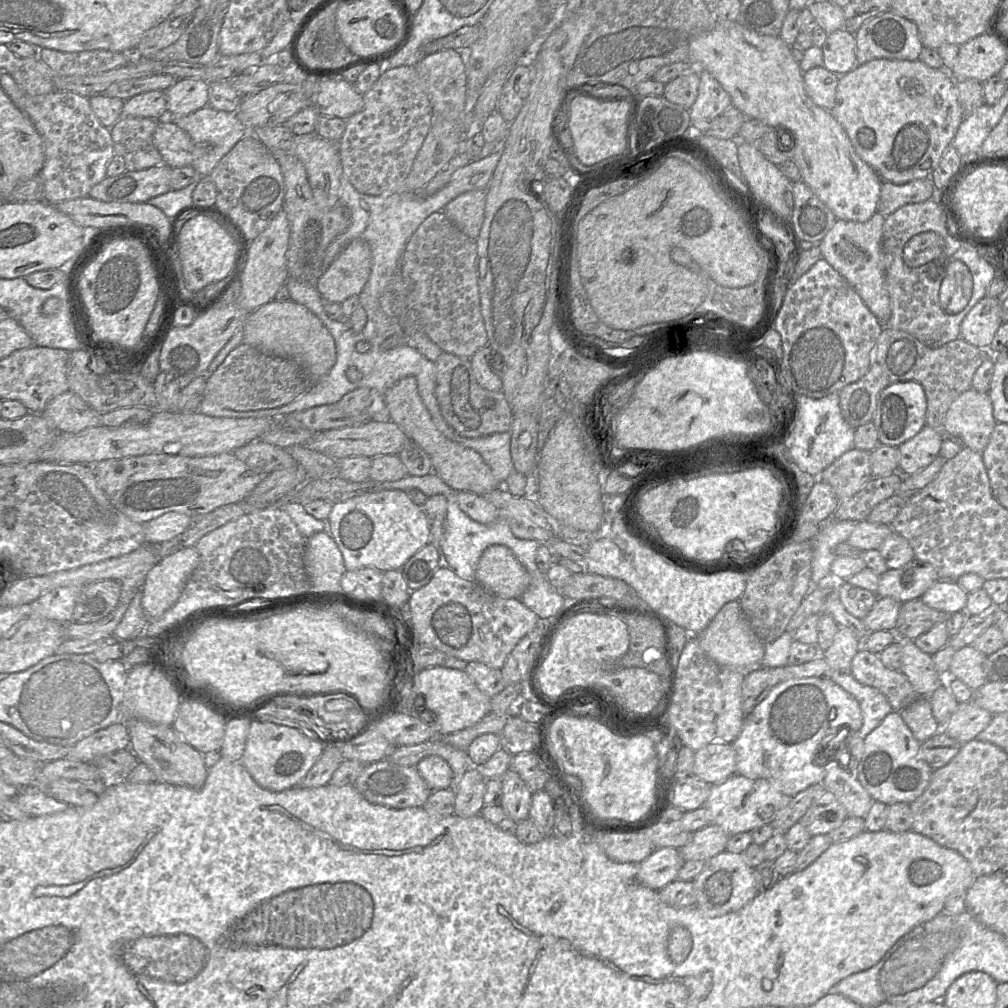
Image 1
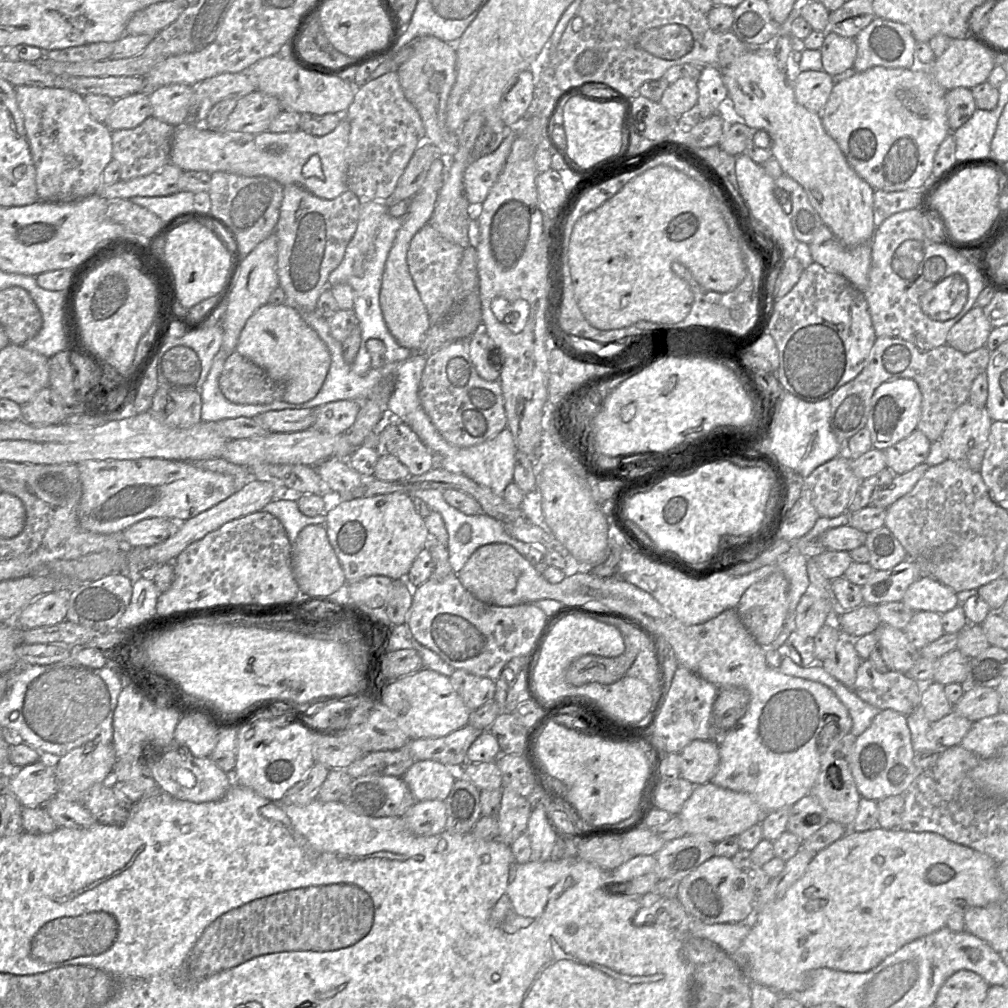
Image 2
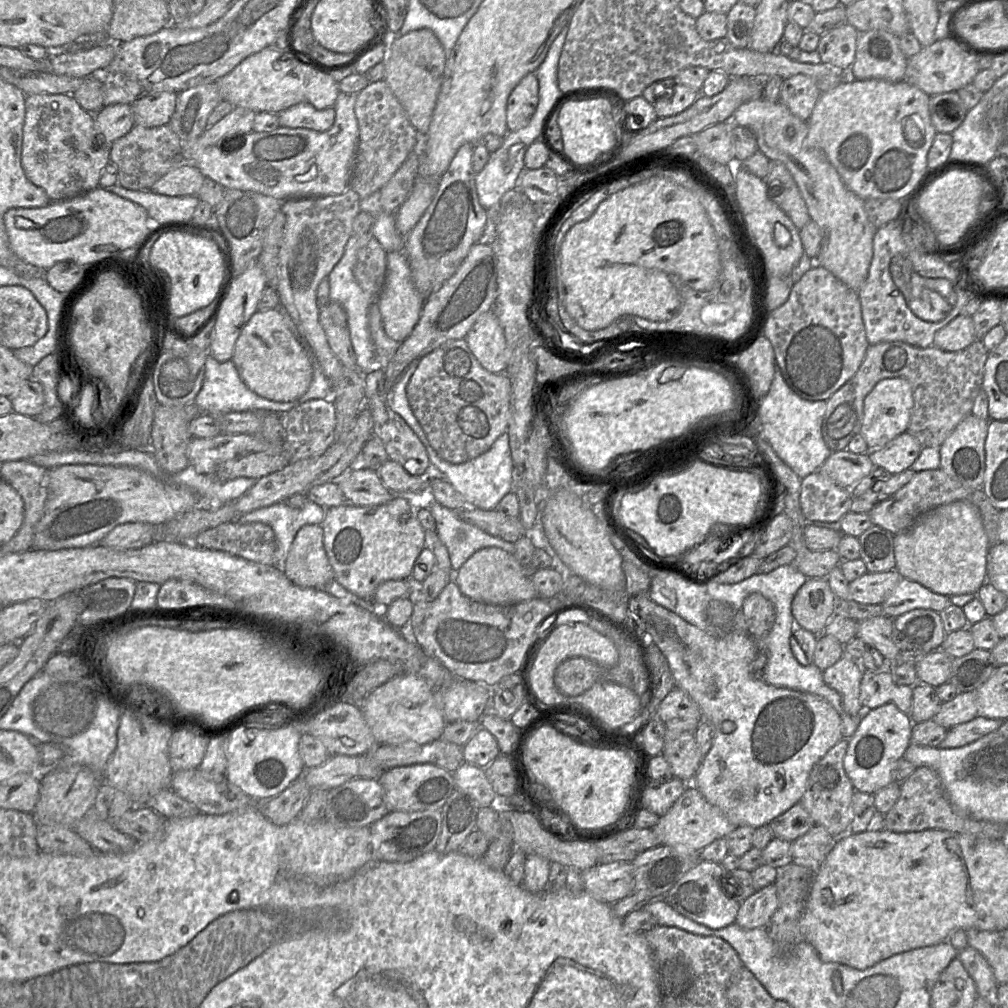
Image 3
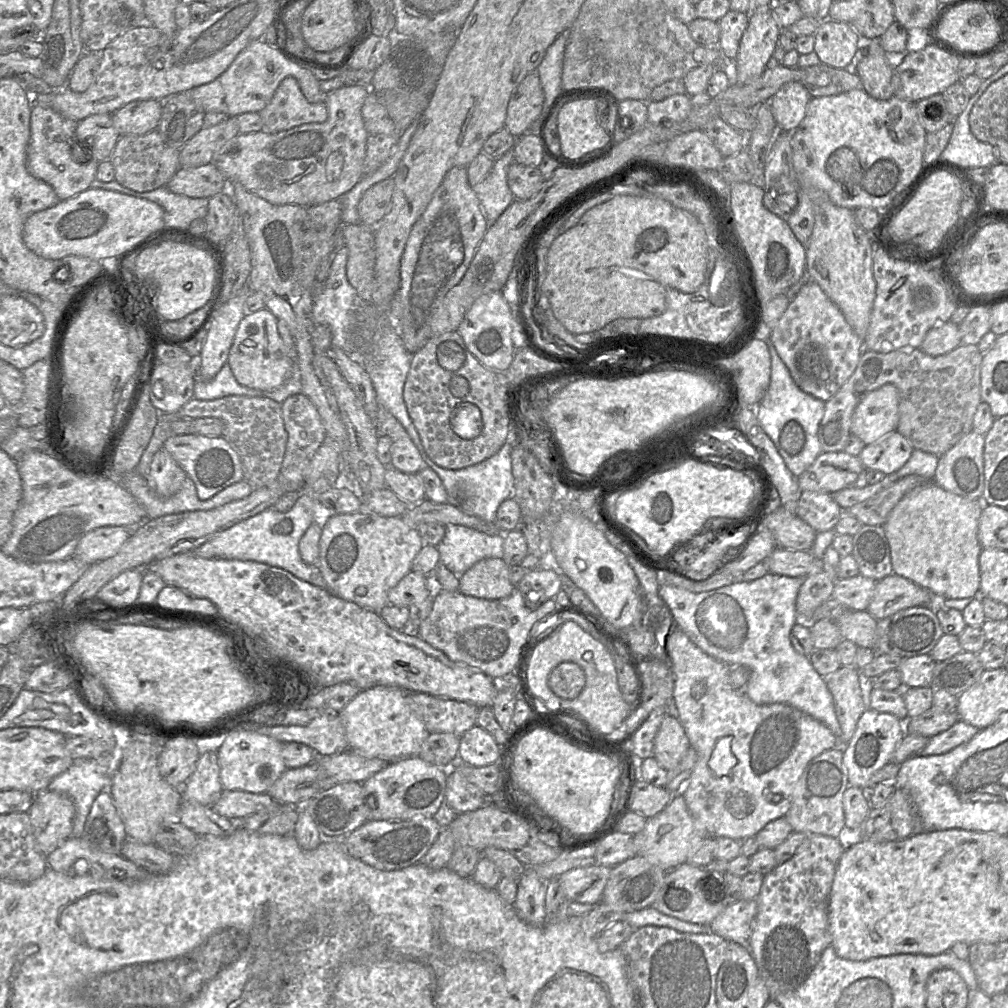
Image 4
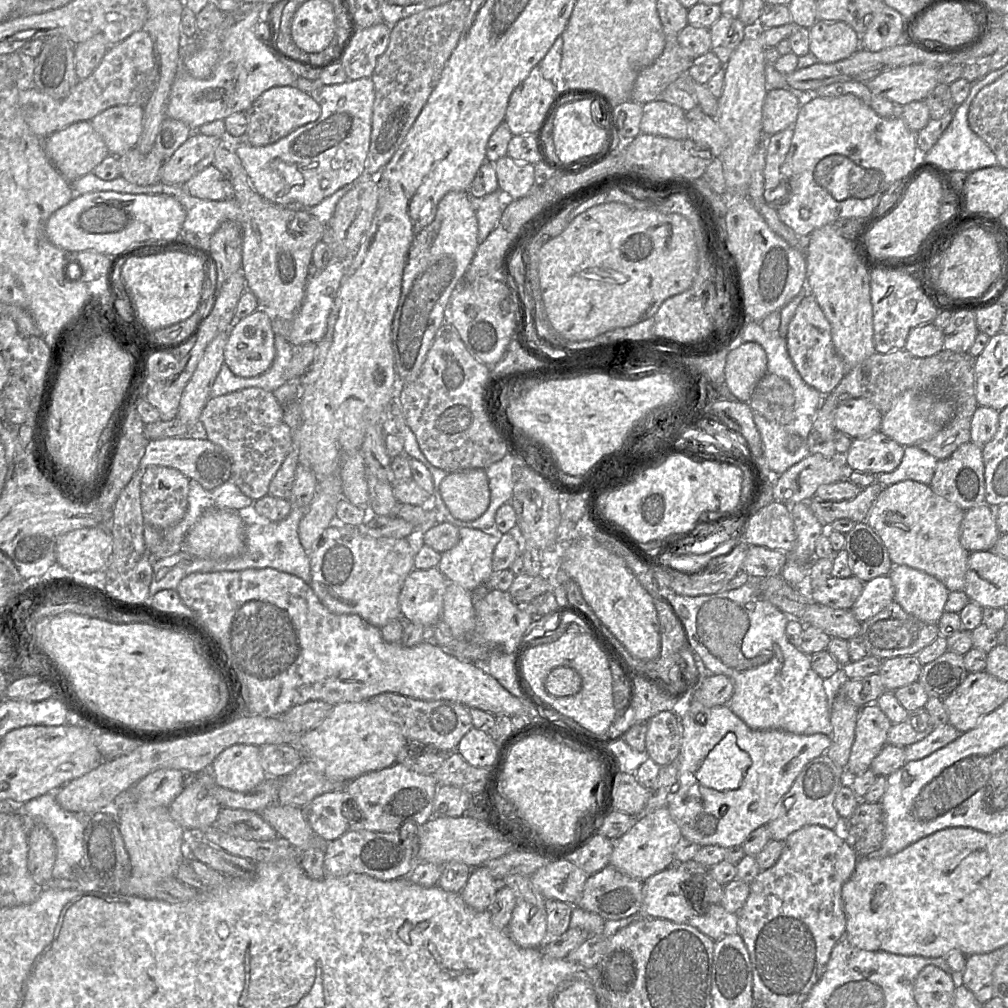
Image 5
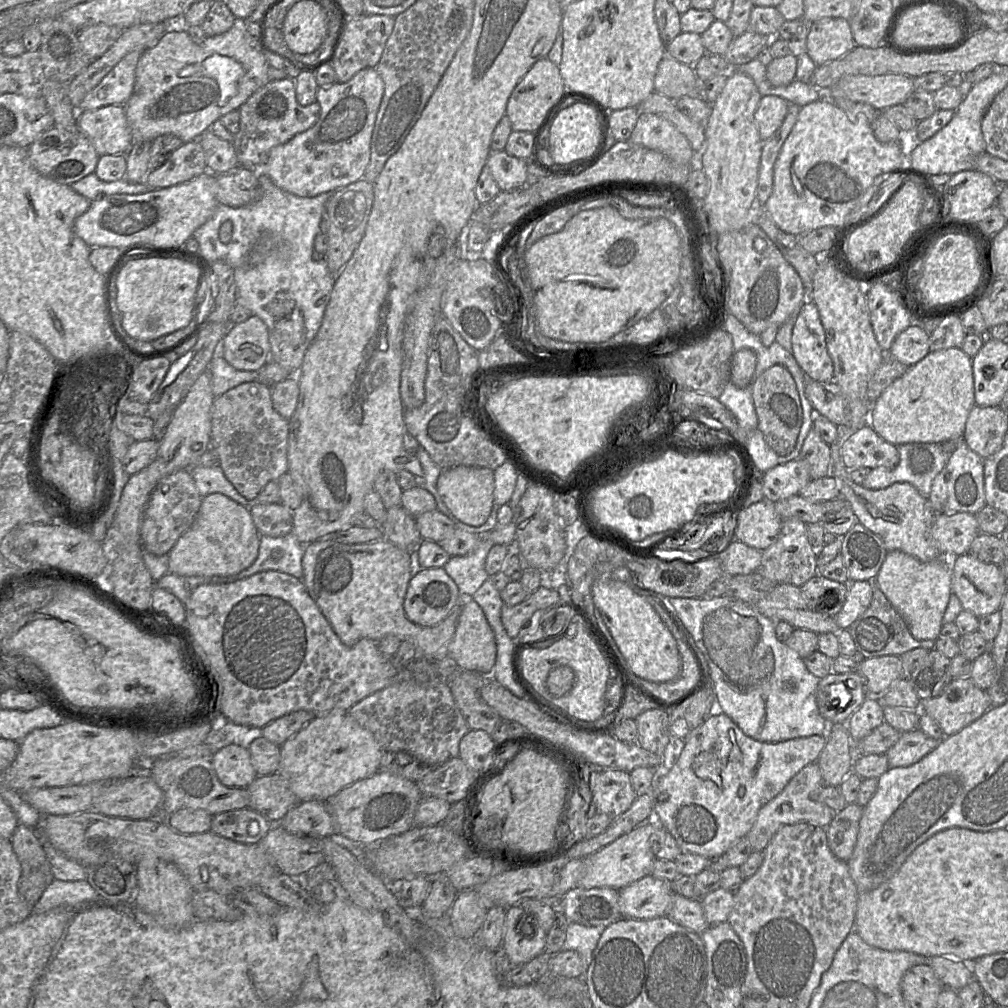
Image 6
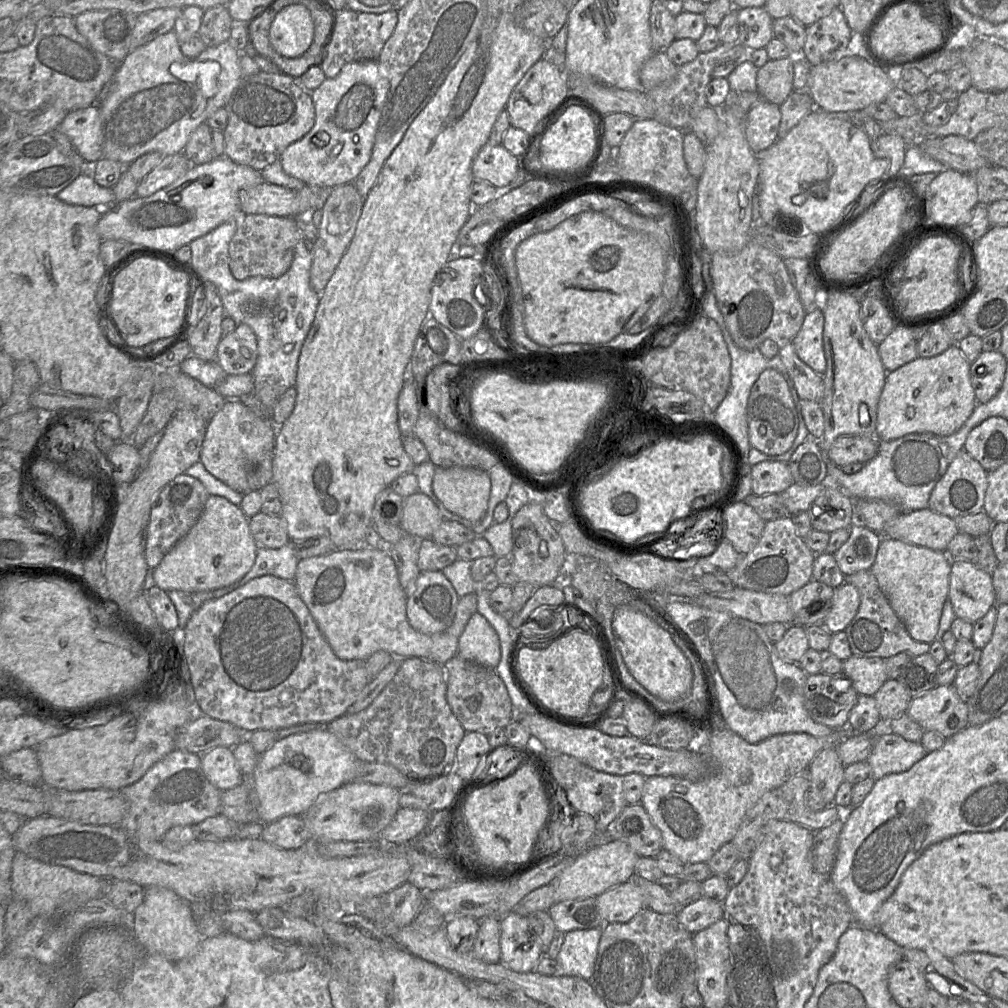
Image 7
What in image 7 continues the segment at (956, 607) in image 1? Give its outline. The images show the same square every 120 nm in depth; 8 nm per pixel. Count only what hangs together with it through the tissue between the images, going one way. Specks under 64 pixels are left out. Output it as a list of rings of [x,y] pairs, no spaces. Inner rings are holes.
[[[844,582],[834,589],[832,607],[823,621],[823,626],[831,634],[846,629],[856,615],[860,604],[859,592],[852,584]]]

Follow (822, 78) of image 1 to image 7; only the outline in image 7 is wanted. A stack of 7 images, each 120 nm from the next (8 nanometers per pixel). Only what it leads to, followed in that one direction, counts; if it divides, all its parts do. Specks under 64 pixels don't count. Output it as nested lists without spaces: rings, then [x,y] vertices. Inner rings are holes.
[[[760,99],[746,116],[745,136],[754,153],[762,153],[778,139],[779,105]]]

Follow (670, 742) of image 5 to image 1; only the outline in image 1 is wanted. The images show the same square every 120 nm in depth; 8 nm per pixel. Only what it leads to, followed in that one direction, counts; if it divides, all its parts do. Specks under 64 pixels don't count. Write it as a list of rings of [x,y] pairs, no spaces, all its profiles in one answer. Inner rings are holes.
[[[710,743],[694,752],[692,775],[716,785],[736,773],[736,752],[732,743]]]

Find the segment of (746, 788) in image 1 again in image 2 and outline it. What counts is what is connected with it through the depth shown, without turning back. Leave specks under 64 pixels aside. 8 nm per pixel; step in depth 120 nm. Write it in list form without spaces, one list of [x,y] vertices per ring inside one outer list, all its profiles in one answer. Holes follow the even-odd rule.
[[[707,782],[695,785],[691,796],[677,815],[684,823],[686,834],[703,836],[717,843],[728,837],[738,836],[751,826],[761,823],[767,813],[749,794]]]

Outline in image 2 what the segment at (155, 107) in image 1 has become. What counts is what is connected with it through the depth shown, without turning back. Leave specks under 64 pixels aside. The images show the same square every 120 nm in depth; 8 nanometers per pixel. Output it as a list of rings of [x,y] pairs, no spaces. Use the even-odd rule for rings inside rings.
[[[138,92],[115,100],[104,124],[111,130],[132,129],[152,116],[148,92]]]

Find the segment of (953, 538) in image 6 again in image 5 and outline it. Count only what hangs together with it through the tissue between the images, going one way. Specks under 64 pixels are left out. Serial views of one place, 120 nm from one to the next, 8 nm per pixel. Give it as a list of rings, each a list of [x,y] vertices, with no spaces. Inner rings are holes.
[[[983,503],[965,511],[960,526],[960,543],[968,552],[990,551],[1001,535],[996,526],[994,508]]]

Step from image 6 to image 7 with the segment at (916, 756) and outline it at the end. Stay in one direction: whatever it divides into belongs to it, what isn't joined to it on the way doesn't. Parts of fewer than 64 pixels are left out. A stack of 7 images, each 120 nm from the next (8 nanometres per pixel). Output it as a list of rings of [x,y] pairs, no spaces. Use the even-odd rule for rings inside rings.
[[[884,724],[872,731],[873,746],[866,761],[871,767],[871,778],[875,781],[887,774],[907,771],[927,755],[920,742],[906,740],[891,732]]]

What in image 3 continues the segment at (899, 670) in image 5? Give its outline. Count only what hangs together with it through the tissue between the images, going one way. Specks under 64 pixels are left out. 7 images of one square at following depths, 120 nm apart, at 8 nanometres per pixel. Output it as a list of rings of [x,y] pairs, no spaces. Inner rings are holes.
[[[941,649],[927,653],[915,664],[918,683],[928,684],[934,688],[947,683],[953,659]]]

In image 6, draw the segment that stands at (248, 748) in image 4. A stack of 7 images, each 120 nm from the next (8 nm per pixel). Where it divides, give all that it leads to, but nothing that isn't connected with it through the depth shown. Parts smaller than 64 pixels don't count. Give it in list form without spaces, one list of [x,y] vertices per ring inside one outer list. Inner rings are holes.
[[[233,742],[211,757],[219,781],[231,788],[246,788],[257,777],[245,742]]]

